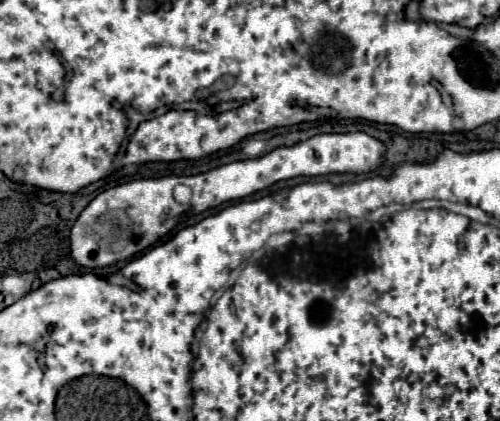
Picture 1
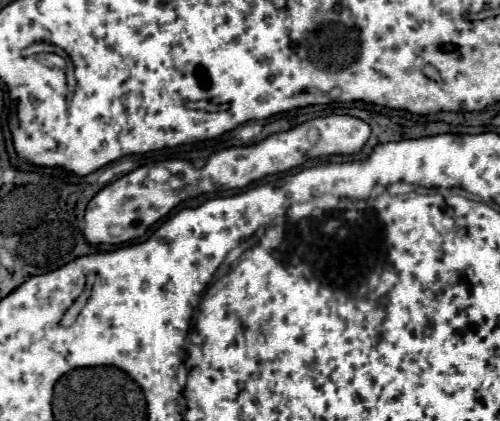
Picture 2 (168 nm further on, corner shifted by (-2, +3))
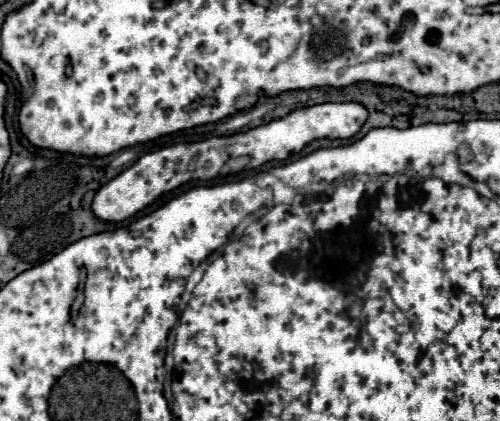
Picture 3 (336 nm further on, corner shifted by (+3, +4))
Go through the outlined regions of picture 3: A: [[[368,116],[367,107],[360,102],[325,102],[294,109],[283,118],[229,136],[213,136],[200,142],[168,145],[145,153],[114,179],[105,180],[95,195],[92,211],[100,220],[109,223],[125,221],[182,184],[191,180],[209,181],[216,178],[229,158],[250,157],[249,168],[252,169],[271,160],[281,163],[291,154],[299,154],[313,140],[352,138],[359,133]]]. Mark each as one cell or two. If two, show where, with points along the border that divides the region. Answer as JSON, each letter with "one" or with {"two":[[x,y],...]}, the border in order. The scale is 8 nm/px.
{"A":"one"}

